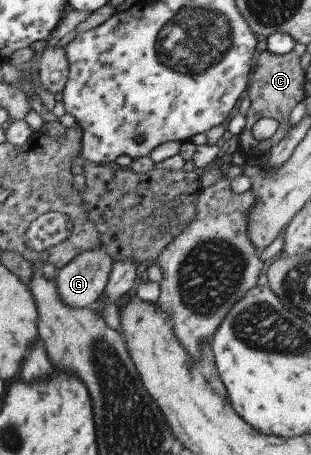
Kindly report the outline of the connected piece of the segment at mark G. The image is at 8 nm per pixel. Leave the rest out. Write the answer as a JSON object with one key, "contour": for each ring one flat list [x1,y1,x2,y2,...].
{"contour":[[100,246,98,250,80,252,68,264,56,270,54,284,60,300,68,308,90,306,106,286,112,263,112,258]]}

